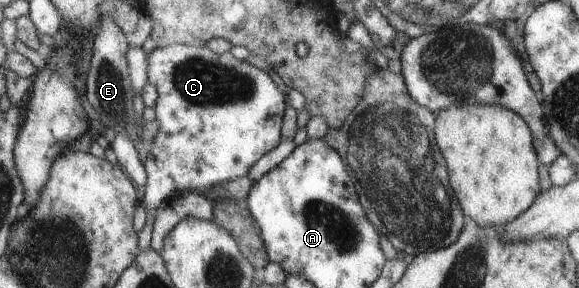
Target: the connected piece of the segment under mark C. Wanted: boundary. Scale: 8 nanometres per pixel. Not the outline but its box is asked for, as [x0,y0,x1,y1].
[137,44,285,251]

